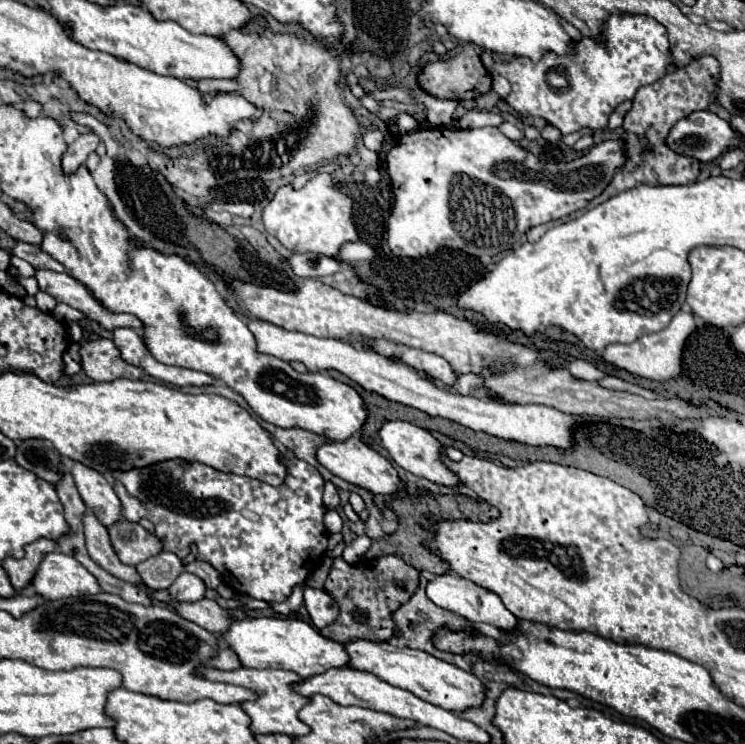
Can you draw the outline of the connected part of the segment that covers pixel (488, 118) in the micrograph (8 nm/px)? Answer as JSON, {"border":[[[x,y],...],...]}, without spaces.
{"border":[[[472,110],[472,124],[460,124],[462,128],[480,128],[480,126],[500,126],[504,118],[498,112],[488,110]]]}

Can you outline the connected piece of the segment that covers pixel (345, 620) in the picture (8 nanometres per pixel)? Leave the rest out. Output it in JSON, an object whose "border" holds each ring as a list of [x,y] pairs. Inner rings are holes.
{"border":[[[390,554],[380,556],[374,560],[362,560],[358,564],[348,564],[342,558],[336,558],[328,580],[324,584],[324,590],[338,602],[340,616],[334,624],[320,630],[322,636],[328,640],[376,640],[376,642],[390,642],[396,638],[396,624],[392,624],[392,612],[400,608],[400,604],[406,604],[412,598],[412,592],[420,586],[420,572],[412,568],[408,562],[404,562],[402,556]],[[356,612],[366,618],[366,622],[360,622],[356,618]]]}

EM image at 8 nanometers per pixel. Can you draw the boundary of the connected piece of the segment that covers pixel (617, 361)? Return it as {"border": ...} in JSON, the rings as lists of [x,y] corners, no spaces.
{"border":[[[688,308],[680,310],[672,322],[656,332],[656,334],[648,334],[642,336],[640,340],[632,342],[632,344],[610,344],[604,348],[602,358],[622,370],[628,370],[630,374],[636,374],[640,378],[650,378],[650,380],[670,380],[676,378],[680,374],[680,362],[682,362],[682,348],[686,338],[690,336],[690,332],[696,330],[696,318],[692,316],[692,312]]]}

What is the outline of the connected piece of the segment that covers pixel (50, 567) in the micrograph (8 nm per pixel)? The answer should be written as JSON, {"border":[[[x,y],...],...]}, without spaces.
{"border":[[[50,552],[44,556],[32,586],[46,600],[102,592],[100,584],[96,584],[96,578],[74,556],[64,556],[62,552]]]}

